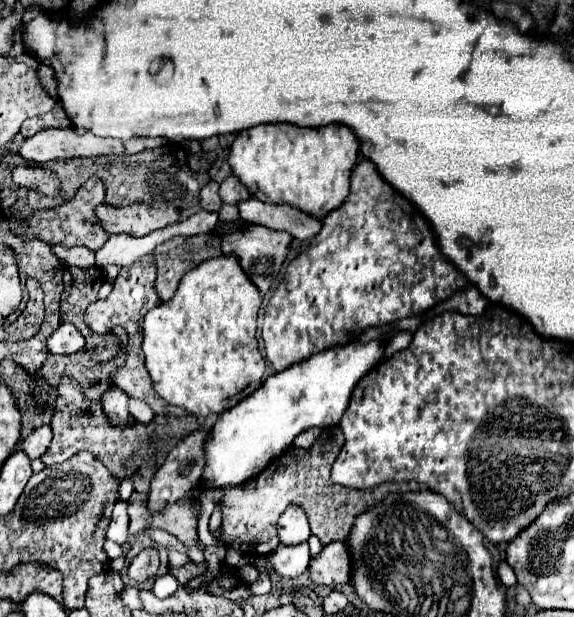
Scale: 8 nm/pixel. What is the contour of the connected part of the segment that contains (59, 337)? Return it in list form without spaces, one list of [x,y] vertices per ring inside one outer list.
[[[62,322],[60,328],[48,338],[48,348],[52,354],[72,354],[78,352],[82,346],[84,346],[84,336],[70,322]]]

